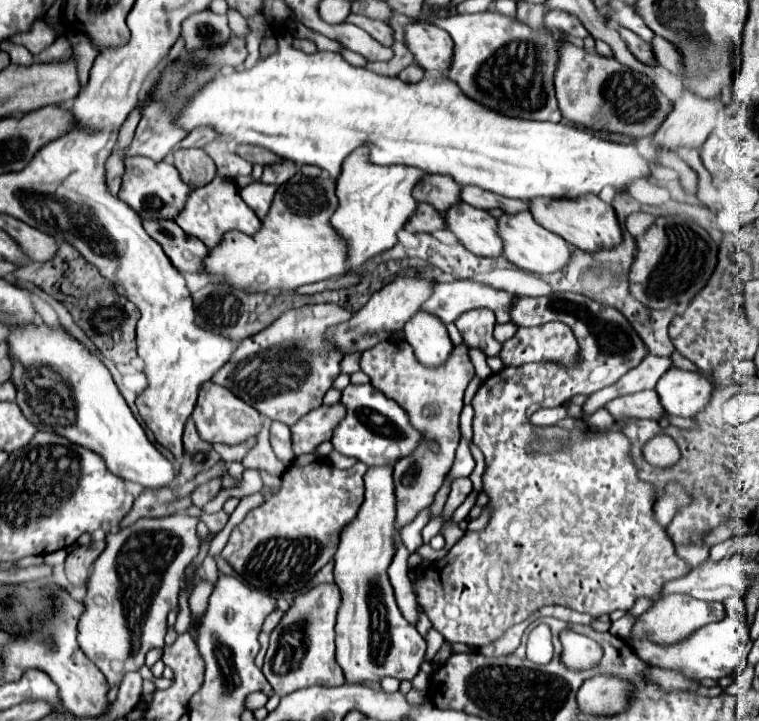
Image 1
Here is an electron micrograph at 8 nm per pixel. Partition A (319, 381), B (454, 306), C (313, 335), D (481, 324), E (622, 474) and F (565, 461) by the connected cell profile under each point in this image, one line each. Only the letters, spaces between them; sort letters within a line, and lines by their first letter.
A C
B
D
E F

